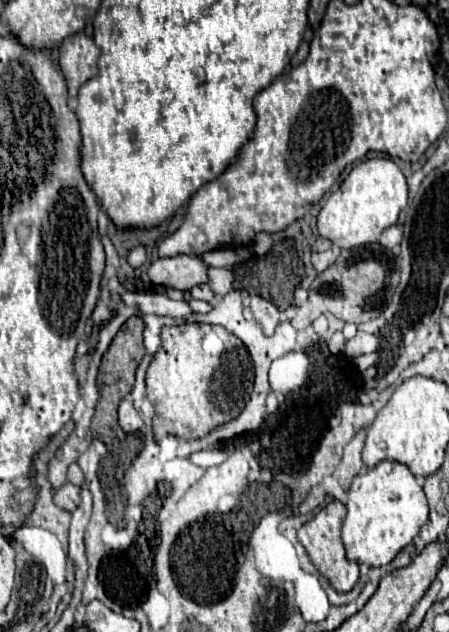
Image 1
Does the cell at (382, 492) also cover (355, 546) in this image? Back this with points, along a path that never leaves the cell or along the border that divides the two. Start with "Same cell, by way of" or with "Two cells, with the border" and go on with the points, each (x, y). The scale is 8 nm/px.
Same cell, by way of (365, 543)

